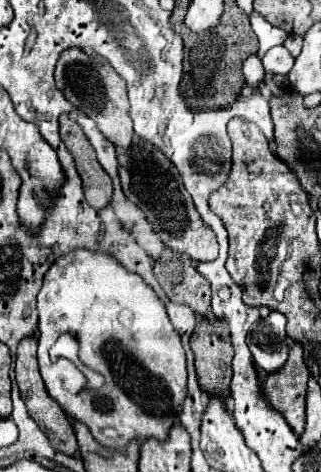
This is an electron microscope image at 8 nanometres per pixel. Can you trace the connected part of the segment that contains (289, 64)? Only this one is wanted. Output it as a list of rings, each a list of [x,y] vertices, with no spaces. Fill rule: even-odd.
[[[277,45],[273,49],[267,51],[267,55],[263,57],[263,67],[267,73],[281,73],[281,75],[287,75],[291,69],[293,69],[293,55],[283,47],[283,45]]]

